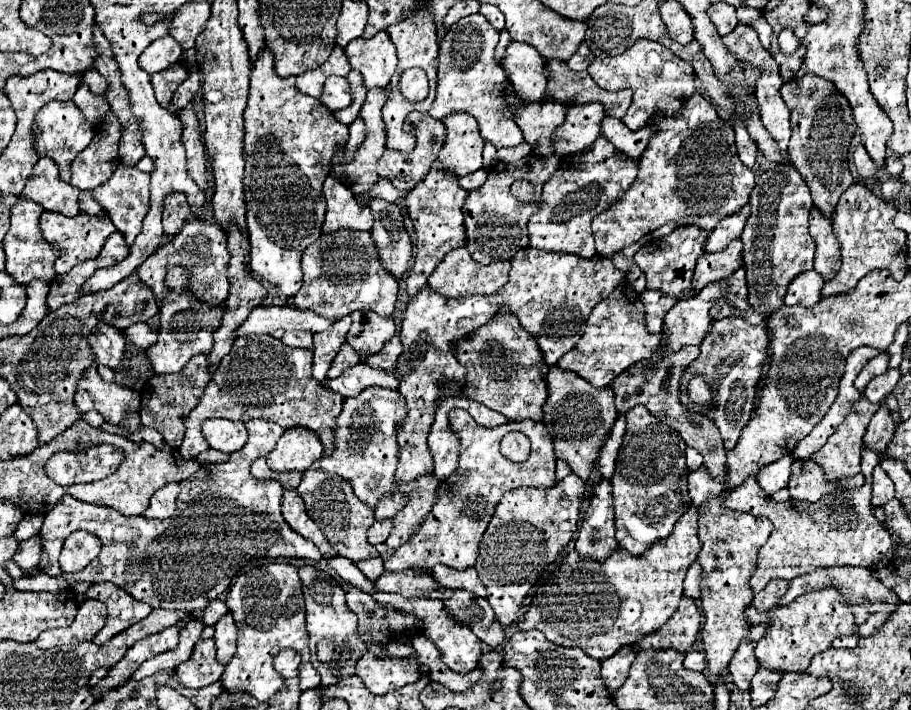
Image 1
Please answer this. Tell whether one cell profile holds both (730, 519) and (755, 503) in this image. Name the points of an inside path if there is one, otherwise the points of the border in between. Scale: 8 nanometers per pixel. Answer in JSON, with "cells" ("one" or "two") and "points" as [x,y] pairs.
{"cells":"two","points":[[730,490],[729,496],[725,499],[725,505],[728,508],[749,512],[750,514],[766,517],[770,520],[771,534],[764,545]]}

